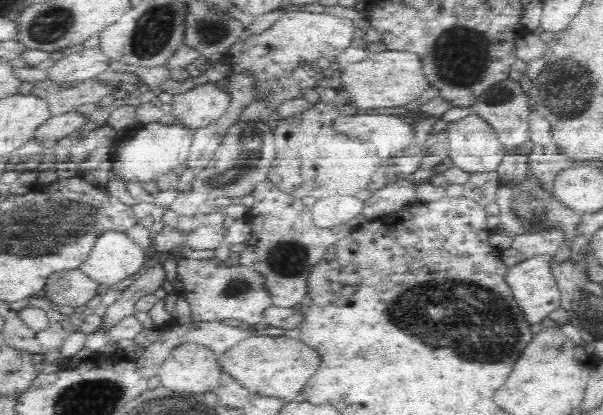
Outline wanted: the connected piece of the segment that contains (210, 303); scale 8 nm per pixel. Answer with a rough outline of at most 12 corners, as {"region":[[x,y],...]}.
{"region":[[177,259],[195,321],[258,326],[271,306],[258,272]]}

